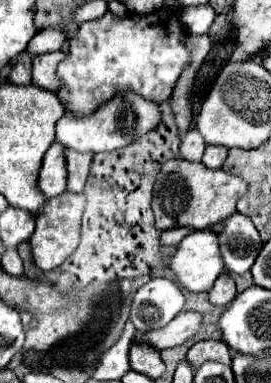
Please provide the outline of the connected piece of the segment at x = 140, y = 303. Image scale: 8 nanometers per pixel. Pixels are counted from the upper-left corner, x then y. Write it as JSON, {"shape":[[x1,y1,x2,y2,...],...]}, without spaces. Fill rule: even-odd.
{"shape":[[152,278,140,286,130,302,130,322,138,332,166,326,184,306,182,290,168,278]]}

